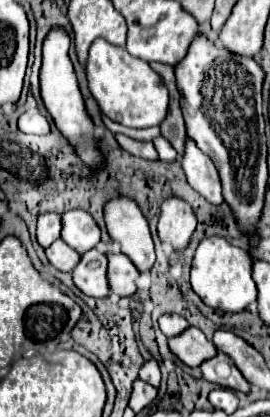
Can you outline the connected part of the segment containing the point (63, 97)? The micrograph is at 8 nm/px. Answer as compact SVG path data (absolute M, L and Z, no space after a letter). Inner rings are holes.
M53 28L43 44L43 66L41 66L41 76L39 76L41 78L41 96L43 96L43 102L49 110L49 114L53 116L59 132L63 132L63 136L67 136L67 140L71 144L75 144L77 156L81 156L81 160L87 162L87 166L91 166L93 170L99 170L103 164L103 156L93 138L93 122L85 112L83 96L79 92L73 64L71 64L67 52L69 52L67 32L63 28Z

